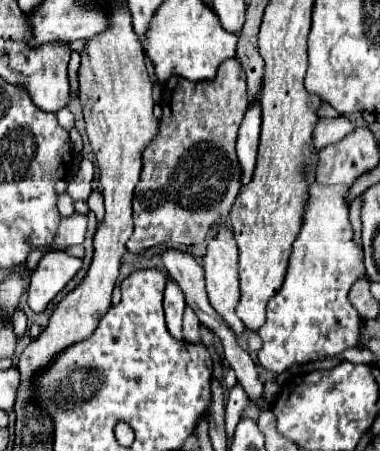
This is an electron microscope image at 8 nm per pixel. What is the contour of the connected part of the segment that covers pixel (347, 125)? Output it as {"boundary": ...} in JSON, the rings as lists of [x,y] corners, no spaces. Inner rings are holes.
{"boundary":[[[346,116],[320,118],[320,122],[316,124],[316,130],[314,130],[314,146],[316,146],[316,150],[322,150],[322,148],[346,138],[352,130],[356,130],[356,124],[352,120],[348,120]]]}

